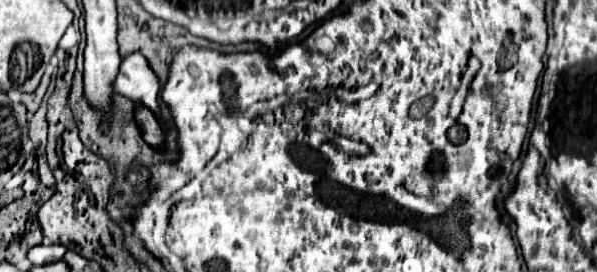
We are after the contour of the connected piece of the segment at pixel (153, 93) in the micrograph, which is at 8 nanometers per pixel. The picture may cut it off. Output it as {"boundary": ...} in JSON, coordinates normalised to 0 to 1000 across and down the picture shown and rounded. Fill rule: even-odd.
{"boundary":[[[235,191],[214,199],[204,221],[191,324],[198,346],[218,360],[224,382],[241,382],[268,434],[268,294],[265,279],[258,279],[248,221]]]}

